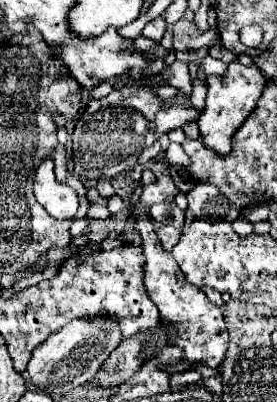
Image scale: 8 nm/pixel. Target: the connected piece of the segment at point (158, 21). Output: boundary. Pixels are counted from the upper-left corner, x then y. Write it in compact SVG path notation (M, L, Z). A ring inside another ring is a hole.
M161 16L155 18L155 20L151 20L151 22L145 24L145 28L143 28L143 36L151 38L151 40L155 40L155 42L159 42L159 40L163 38L163 34L165 34L165 20L163 20Z

